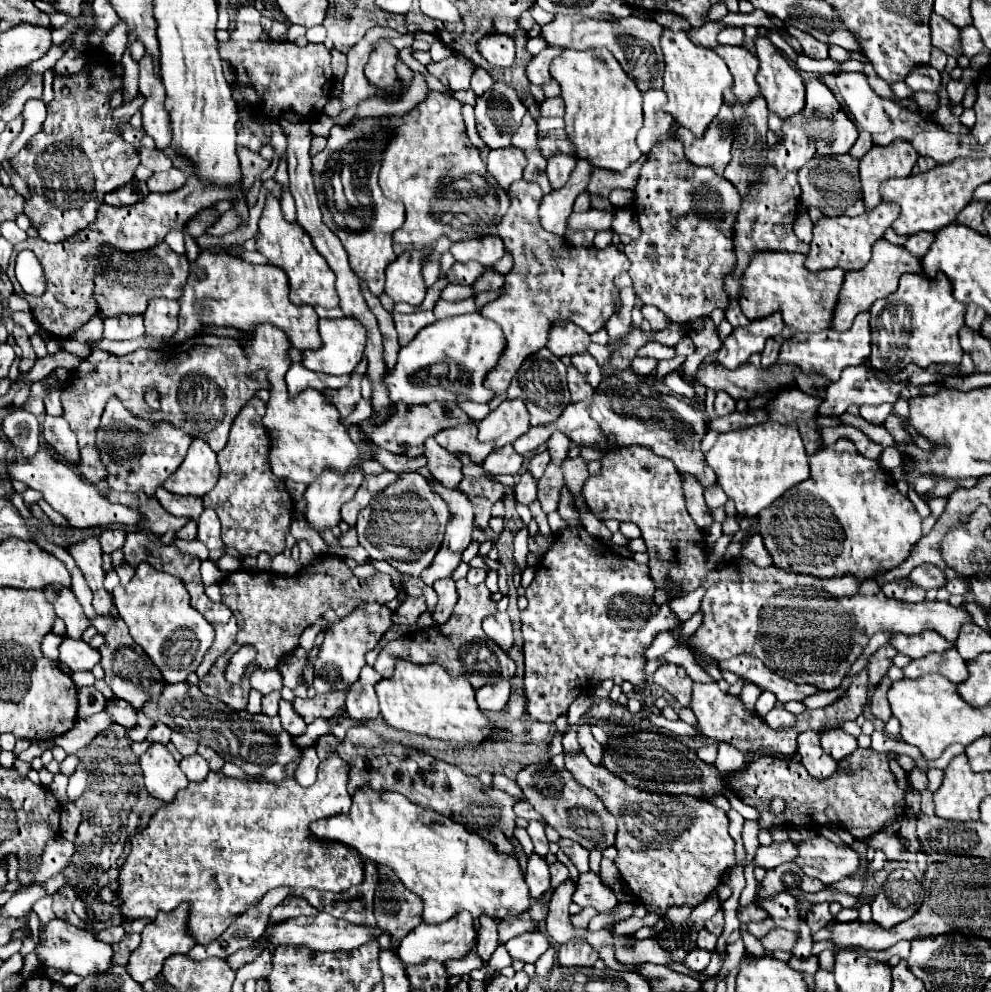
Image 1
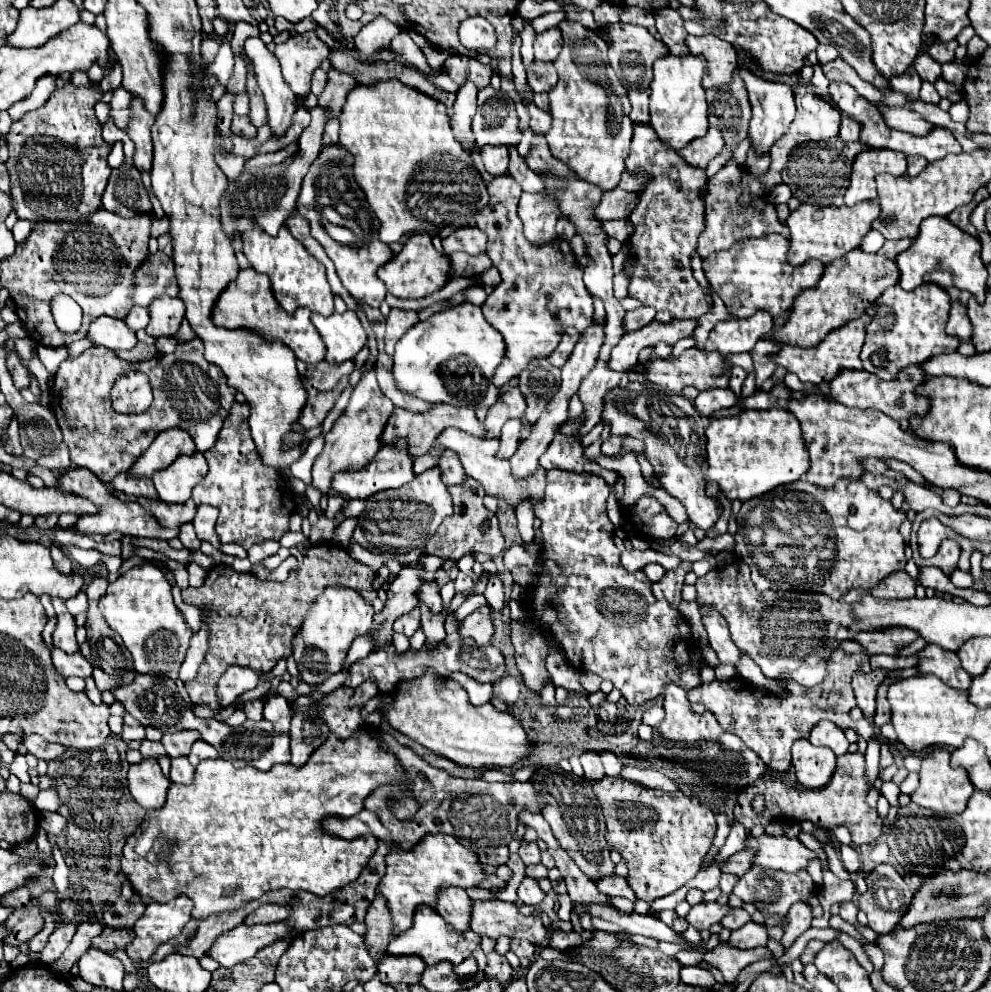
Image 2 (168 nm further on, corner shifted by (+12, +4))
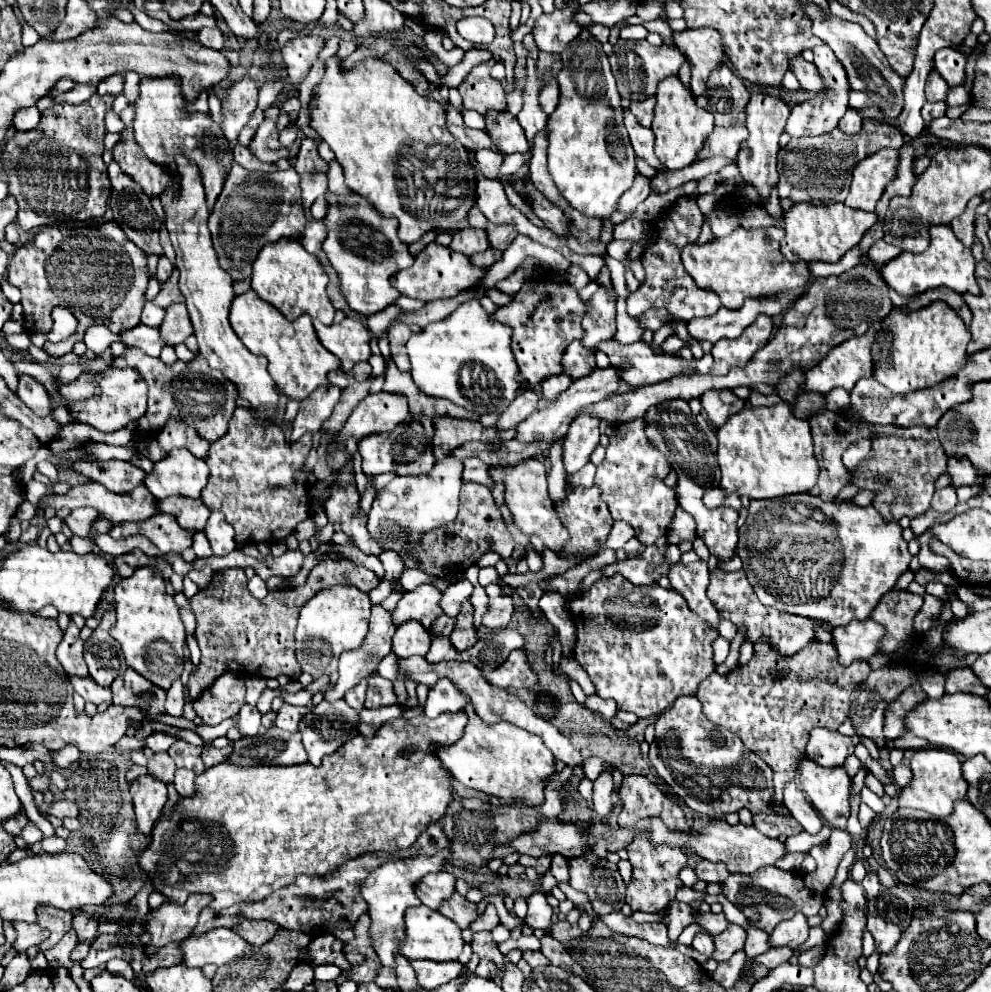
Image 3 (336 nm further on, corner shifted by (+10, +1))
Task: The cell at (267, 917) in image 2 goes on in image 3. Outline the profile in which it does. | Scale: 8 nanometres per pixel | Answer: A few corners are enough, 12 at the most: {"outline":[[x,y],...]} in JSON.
{"outline":[[272,920],[242,922],[236,930],[252,946],[262,946],[280,926]]}

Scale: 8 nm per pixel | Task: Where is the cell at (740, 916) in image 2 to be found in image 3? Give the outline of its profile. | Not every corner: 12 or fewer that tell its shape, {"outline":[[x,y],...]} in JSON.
{"outline":[[698,912],[696,920],[714,936],[728,928],[724,912]]}

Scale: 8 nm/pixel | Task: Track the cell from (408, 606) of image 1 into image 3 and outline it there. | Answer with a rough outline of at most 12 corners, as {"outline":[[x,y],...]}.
{"outline":[[420,622],[398,626],[392,650],[400,658],[426,656],[430,634]]}

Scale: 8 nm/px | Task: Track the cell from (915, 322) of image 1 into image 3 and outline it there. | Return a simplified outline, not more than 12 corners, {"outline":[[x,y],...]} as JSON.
{"outline":[[942,300],[894,308],[872,344],[896,394],[964,364],[970,332]]}

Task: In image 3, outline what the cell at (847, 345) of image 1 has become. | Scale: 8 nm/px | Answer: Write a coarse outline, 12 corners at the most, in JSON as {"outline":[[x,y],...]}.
{"outline":[[876,330],[834,346],[802,370],[802,390],[828,394],[872,376]]}

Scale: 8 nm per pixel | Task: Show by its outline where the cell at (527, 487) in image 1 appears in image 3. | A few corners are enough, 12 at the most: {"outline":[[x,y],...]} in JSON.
{"outline":[[616,294],[586,304],[582,344],[596,350],[616,332]]}

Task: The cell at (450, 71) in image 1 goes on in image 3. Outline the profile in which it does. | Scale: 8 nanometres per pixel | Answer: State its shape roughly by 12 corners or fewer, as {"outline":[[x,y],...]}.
{"outline":[[490,62],[458,86],[464,106],[480,114],[506,110],[504,88]]}

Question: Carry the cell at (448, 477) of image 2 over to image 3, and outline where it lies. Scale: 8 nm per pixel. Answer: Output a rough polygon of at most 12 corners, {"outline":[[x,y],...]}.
{"outline":[[478,458],[464,460],[462,482],[492,486],[488,464]]}

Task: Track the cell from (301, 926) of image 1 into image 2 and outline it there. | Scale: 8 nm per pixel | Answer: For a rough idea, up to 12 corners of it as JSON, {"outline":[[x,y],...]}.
{"outline":[[286,923],[238,925],[212,943],[208,957],[234,967],[296,931]]}

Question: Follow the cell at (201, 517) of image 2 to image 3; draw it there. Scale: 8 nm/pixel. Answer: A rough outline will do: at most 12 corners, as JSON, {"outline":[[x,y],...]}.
{"outline":[[212,512],[204,528],[212,552],[226,556],[236,548],[224,514]]}

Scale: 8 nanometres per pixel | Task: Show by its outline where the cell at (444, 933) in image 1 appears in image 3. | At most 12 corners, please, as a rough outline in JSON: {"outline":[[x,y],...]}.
{"outline":[[428,906],[408,910],[408,960],[448,962],[460,926]]}

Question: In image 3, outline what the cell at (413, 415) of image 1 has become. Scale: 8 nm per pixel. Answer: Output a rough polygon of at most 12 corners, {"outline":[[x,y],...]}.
{"outline":[[434,416],[432,452],[442,460],[470,442],[494,440],[494,428]]}

